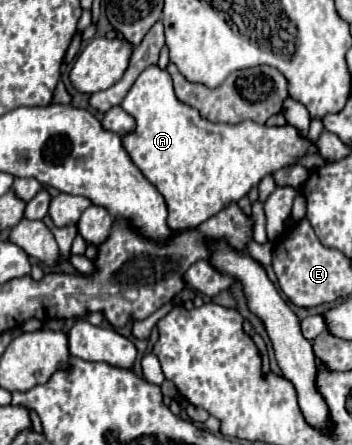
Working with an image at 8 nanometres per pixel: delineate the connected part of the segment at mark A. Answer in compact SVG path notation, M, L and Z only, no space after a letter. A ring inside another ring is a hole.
M148 66L132 84L130 92L120 104L134 120L136 120L136 132L122 138L122 144L126 152L130 154L132 162L138 166L138 170L152 182L158 192L162 192L166 206L170 208L170 228L198 228L208 218L216 216L222 208L226 208L230 202L238 202L242 196L250 192L250 188L258 186L258 182L274 174L280 168L292 166L306 154L318 152L314 144L310 144L306 138L298 134L298 130L290 124L282 128L272 126L260 126L260 124L212 124L208 120L202 120L198 116L198 110L190 108L188 104L182 104L172 88L170 74L158 66Z

